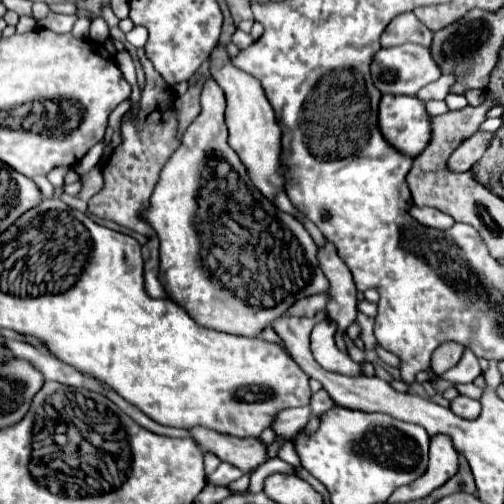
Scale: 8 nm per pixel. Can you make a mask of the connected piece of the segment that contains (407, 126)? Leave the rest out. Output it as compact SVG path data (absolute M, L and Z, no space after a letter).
M383 95L379 103L379 129L399 153L417 157L431 139L425 103L407 95Z

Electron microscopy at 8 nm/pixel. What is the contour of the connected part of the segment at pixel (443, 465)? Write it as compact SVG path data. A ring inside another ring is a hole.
M437 433L431 437L429 449L429 467L423 477L415 479L411 485L399 487L387 503L409 503L415 499L427 497L437 487L445 485L459 469L459 453L455 453L455 445L449 435Z

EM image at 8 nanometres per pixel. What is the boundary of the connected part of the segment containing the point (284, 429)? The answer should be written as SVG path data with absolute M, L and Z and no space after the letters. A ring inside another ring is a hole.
M297 407L297 409L283 409L283 413L279 413L279 417L275 417L273 421L273 429L277 431L277 435L285 437L287 441L293 439L297 435L299 429L303 429L309 419L311 419L311 407Z

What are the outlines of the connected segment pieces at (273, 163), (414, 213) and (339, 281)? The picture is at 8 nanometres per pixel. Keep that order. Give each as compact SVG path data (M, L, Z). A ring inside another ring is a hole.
M215 45L209 57L209 63L211 63L209 65L211 75L219 83L227 99L225 123L229 127L229 145L239 153L241 161L247 165L247 171L251 173L251 179L255 181L255 185L259 185L259 191L273 201L275 193L283 187L281 161L279 161L281 129L277 125L277 119L273 117L273 107L269 105L261 83L253 75L233 65L225 45Z
M413 205L409 213L415 221L419 221L425 227L433 227L433 229L449 229L455 223L451 217L447 217L445 213L433 209L433 207L421 207L419 209L419 207Z
M327 243L325 247L319 247L319 263L321 263L325 277L331 283L327 315L339 327L335 341L337 341L337 347L343 349L345 329L357 317L357 287L355 287L351 271L347 269L345 261L337 255L337 251L331 243Z

